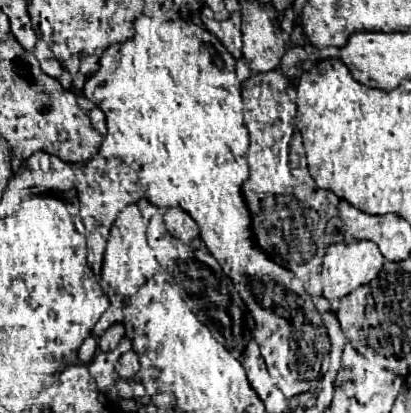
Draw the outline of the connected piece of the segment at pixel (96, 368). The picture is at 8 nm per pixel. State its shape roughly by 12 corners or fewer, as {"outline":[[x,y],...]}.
{"outline":[[131,340],[109,352],[99,352],[87,370],[99,388],[111,384],[115,364],[129,352]]}

